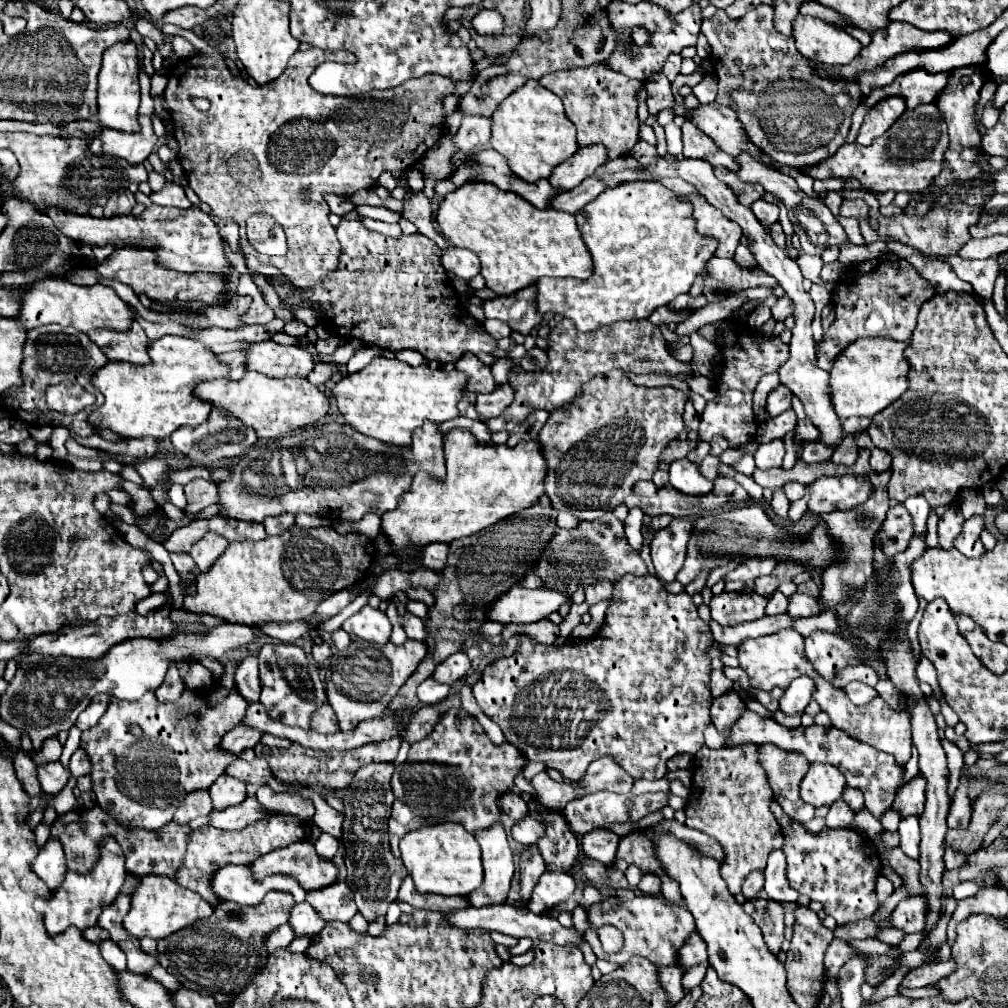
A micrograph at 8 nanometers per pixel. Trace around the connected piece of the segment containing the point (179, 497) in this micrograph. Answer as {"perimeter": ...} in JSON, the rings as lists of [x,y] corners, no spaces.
{"perimeter":[[[172,484],[172,488],[169,489],[168,495],[170,502],[174,504],[174,506],[181,510],[185,510],[186,496],[184,496],[184,488],[182,488],[180,484]]]}

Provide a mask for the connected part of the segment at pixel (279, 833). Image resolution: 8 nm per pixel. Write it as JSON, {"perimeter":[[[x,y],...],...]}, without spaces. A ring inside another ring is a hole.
{"perimeter":[[[268,816],[260,820],[258,824],[252,824],[250,828],[242,828],[236,832],[224,832],[214,826],[200,826],[190,832],[190,844],[186,846],[186,856],[182,860],[182,868],[178,868],[178,876],[174,876],[174,882],[180,886],[198,892],[206,902],[216,908],[222,898],[214,896],[214,890],[210,890],[210,876],[218,872],[218,868],[224,868],[226,864],[252,864],[258,856],[264,856],[276,848],[288,846],[292,842],[300,842],[306,838],[306,822],[296,816]]]}

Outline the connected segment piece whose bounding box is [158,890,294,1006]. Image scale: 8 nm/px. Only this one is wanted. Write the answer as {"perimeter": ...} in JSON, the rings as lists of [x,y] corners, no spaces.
{"perimeter":[[[268,892],[258,906],[234,906],[234,910],[226,910],[220,918],[214,920],[214,914],[208,920],[198,920],[192,926],[168,936],[166,940],[158,940],[158,962],[170,972],[184,988],[202,992],[204,996],[214,996],[218,1006],[230,1002],[230,998],[238,996],[246,986],[254,980],[258,972],[268,964],[268,950],[264,946],[264,936],[276,930],[280,924],[288,922],[290,910],[294,906],[294,898],[288,892]]]}

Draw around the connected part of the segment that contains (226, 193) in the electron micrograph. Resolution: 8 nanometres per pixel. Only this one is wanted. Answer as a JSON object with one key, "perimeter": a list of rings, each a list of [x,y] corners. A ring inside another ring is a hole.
{"perimeter":[[[310,48],[308,52],[296,52],[300,56],[300,60],[292,62],[292,70],[286,70],[282,74],[282,80],[276,80],[268,86],[250,86],[244,78],[240,76],[234,76],[230,72],[230,68],[226,66],[224,58],[220,54],[212,54],[212,56],[202,56],[202,54],[196,54],[196,56],[190,56],[186,60],[180,60],[178,66],[170,72],[168,76],[168,86],[166,86],[166,92],[164,92],[164,98],[166,102],[170,104],[170,112],[172,112],[172,122],[174,122],[174,136],[180,144],[180,162],[182,162],[182,168],[184,168],[184,174],[186,178],[190,180],[190,188],[196,192],[196,196],[206,202],[212,212],[220,218],[234,218],[238,224],[240,224],[240,244],[242,244],[242,250],[244,254],[254,254],[258,256],[258,252],[252,248],[252,244],[246,240],[246,220],[256,214],[256,212],[266,212],[270,216],[274,216],[278,220],[278,224],[282,224],[284,232],[286,232],[286,238],[288,238],[288,252],[286,252],[286,276],[298,286],[298,288],[308,288],[308,286],[314,286],[316,282],[320,282],[326,274],[330,274],[332,270],[338,268],[338,256],[340,256],[340,244],[338,244],[338,238],[336,238],[336,230],[334,226],[328,224],[328,214],[330,214],[330,208],[324,200],[326,194],[336,194],[336,196],[352,196],[354,192],[358,192],[360,188],[372,188],[378,184],[378,176],[382,172],[404,172],[408,170],[410,166],[414,166],[418,160],[422,160],[426,156],[426,152],[438,142],[438,138],[442,136],[442,126],[444,126],[444,112],[442,112],[442,102],[448,94],[452,94],[452,88],[454,88],[454,82],[452,80],[446,80],[448,82],[448,88],[440,88],[440,84],[434,88],[428,88],[428,82],[426,82],[426,94],[420,90],[418,98],[416,100],[408,100],[406,94],[402,96],[386,96],[386,94],[376,94],[372,100],[358,100],[358,98],[346,98],[346,96],[324,96],[324,94],[318,94],[310,88],[308,84],[308,76],[310,72],[326,62],[326,60],[334,60],[334,62],[356,62],[356,56],[346,52],[346,50],[340,50],[340,52],[328,52],[328,50],[318,50],[318,48]],[[190,98],[208,98],[210,100],[210,110],[208,112],[200,112],[198,108],[194,108],[190,104]]]}

